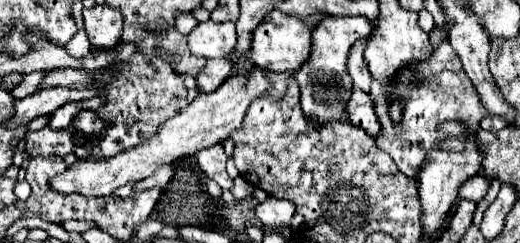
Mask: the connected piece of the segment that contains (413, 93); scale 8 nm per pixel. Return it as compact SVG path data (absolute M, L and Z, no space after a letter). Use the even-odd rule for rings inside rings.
M442 43L428 61L410 65L404 71L400 71L398 83L392 89L384 89L384 87L372 83L370 95L376 103L376 113L378 113L378 119L382 125L382 129L376 137L376 145L378 145L378 149L386 151L394 159L398 169L402 173L406 173L408 177L416 177L422 161L426 159L428 151L432 151L434 147L462 151L464 141L460 137L440 139L440 135L438 135L440 123L444 123L444 121L466 123L466 133L472 135L480 129L480 121L484 117L488 117L488 111L482 107L482 101L478 99L478 91L474 91L474 85L470 83L470 79L466 79L466 73L462 71L462 63L460 63L458 55L454 55L454 49L450 47L450 43ZM390 95L402 95L406 99L404 111L402 111L402 129L398 129L388 115L386 99Z

